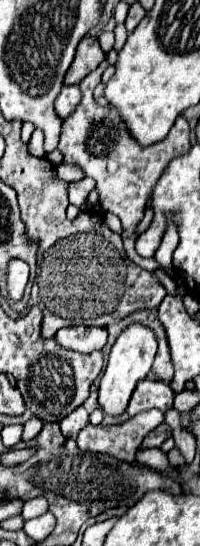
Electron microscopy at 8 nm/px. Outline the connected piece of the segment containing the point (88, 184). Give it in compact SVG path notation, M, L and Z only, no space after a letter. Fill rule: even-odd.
M90 177L71 182L68 186L68 200L70 204L79 207L80 211L85 211L84 202L89 192L95 188L95 181Z

